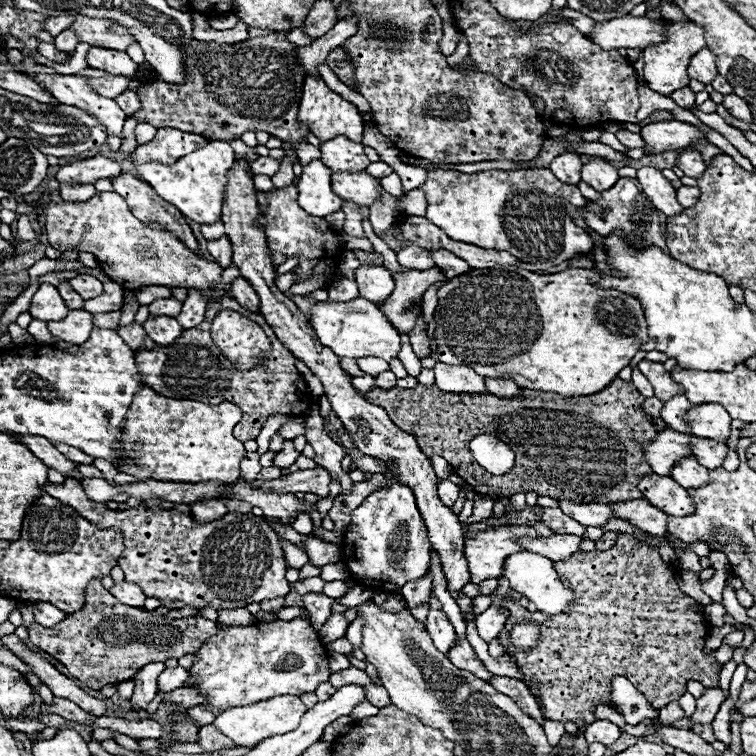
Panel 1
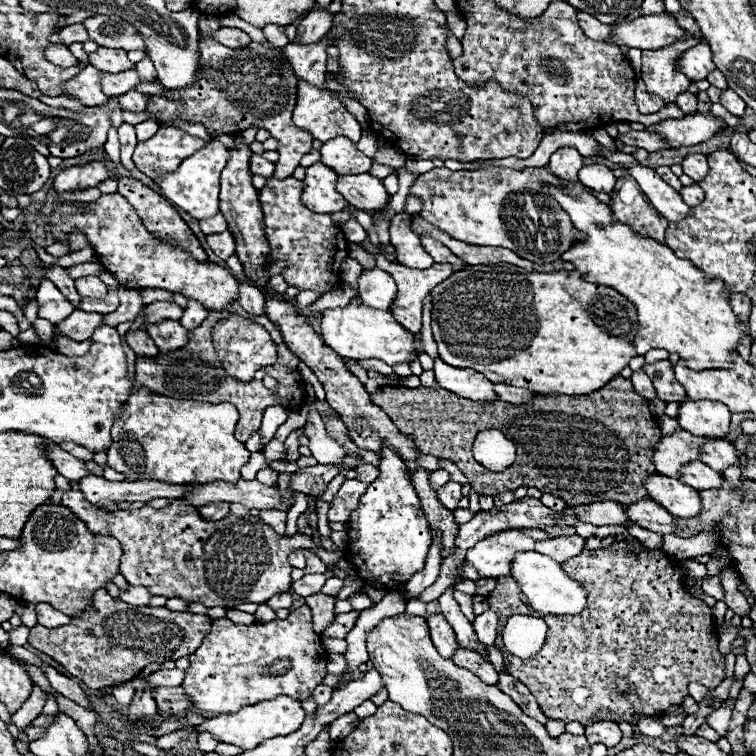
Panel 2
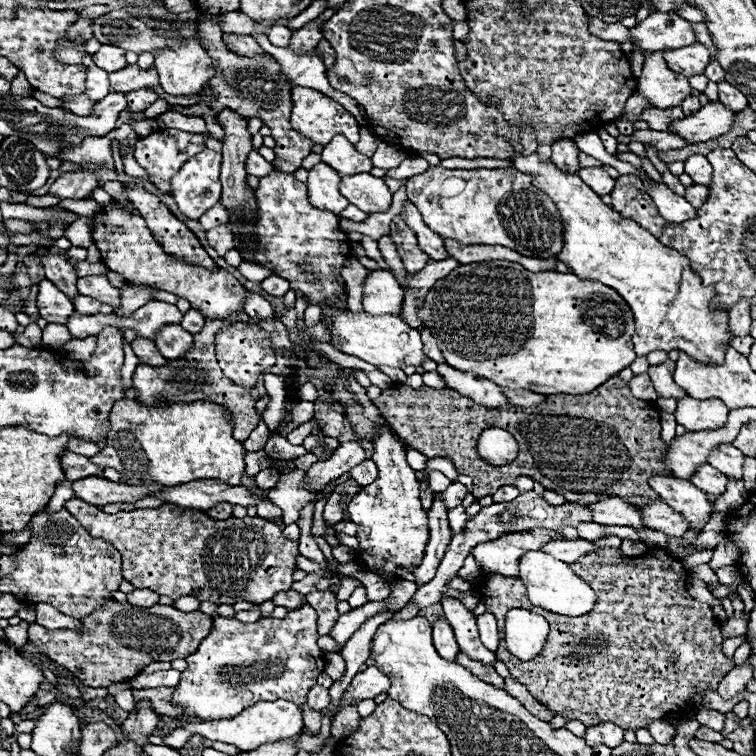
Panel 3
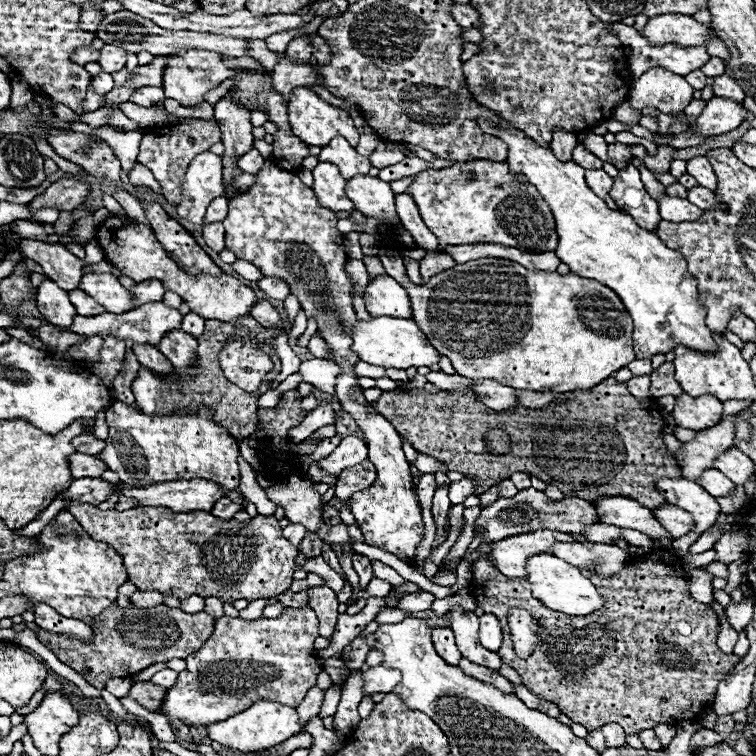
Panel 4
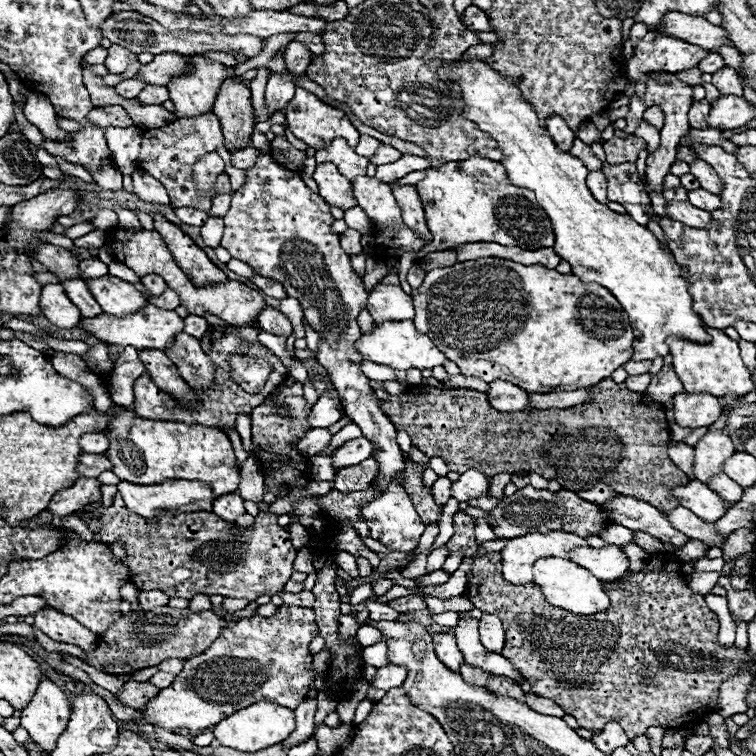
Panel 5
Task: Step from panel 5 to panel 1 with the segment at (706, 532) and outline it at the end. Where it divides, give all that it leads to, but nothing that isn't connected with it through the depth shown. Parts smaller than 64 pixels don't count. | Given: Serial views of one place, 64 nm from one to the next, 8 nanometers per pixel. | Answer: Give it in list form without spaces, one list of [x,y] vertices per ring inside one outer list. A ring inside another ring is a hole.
[[[630,500],[630,502],[614,502],[608,504],[612,508],[614,518],[628,520],[636,528],[650,532],[654,536],[662,536],[666,532],[666,514],[656,510],[652,504],[640,500]]]

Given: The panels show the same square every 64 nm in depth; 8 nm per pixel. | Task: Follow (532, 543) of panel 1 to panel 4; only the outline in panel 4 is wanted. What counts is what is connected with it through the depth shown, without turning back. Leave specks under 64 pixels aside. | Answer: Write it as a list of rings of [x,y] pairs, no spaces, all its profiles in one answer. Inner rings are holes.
[[[556,542],[552,554],[574,566],[592,566],[596,574],[616,574],[628,562],[628,554],[622,548],[594,542]]]

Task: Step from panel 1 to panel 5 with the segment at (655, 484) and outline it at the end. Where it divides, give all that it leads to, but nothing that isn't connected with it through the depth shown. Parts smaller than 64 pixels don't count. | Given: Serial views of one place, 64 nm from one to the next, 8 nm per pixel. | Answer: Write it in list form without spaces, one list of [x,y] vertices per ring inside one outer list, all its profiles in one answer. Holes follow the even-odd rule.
[[[692,480],[684,486],[672,488],[670,494],[680,500],[680,506],[692,510],[704,522],[716,522],[726,514],[724,500],[712,490],[708,490],[702,482]]]

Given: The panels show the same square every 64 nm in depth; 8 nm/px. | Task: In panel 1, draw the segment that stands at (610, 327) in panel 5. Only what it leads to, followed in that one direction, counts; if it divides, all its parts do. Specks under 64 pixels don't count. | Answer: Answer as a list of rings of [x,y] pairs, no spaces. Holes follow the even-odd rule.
[[[494,266],[492,270],[470,270],[468,274],[462,274],[460,278],[448,280],[440,290],[438,290],[438,308],[436,308],[436,340],[438,340],[438,350],[440,350],[440,362],[448,362],[452,366],[456,364],[466,364],[472,366],[480,376],[510,376],[520,388],[530,388],[530,390],[542,390],[542,392],[556,392],[560,396],[590,396],[606,386],[610,386],[618,372],[630,364],[634,354],[640,350],[644,342],[648,342],[648,324],[644,316],[644,308],[638,298],[618,292],[618,290],[604,290],[598,286],[600,274],[594,270],[564,270],[558,274],[534,274],[528,270],[522,270],[518,266]]]

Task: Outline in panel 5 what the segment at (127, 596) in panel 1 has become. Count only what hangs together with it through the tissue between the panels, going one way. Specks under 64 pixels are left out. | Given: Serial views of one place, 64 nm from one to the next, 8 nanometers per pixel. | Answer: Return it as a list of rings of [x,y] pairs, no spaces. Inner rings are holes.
[[[148,590],[148,592],[140,592],[138,594],[138,604],[142,606],[142,610],[154,610],[158,606],[168,606],[168,596],[160,590]]]

